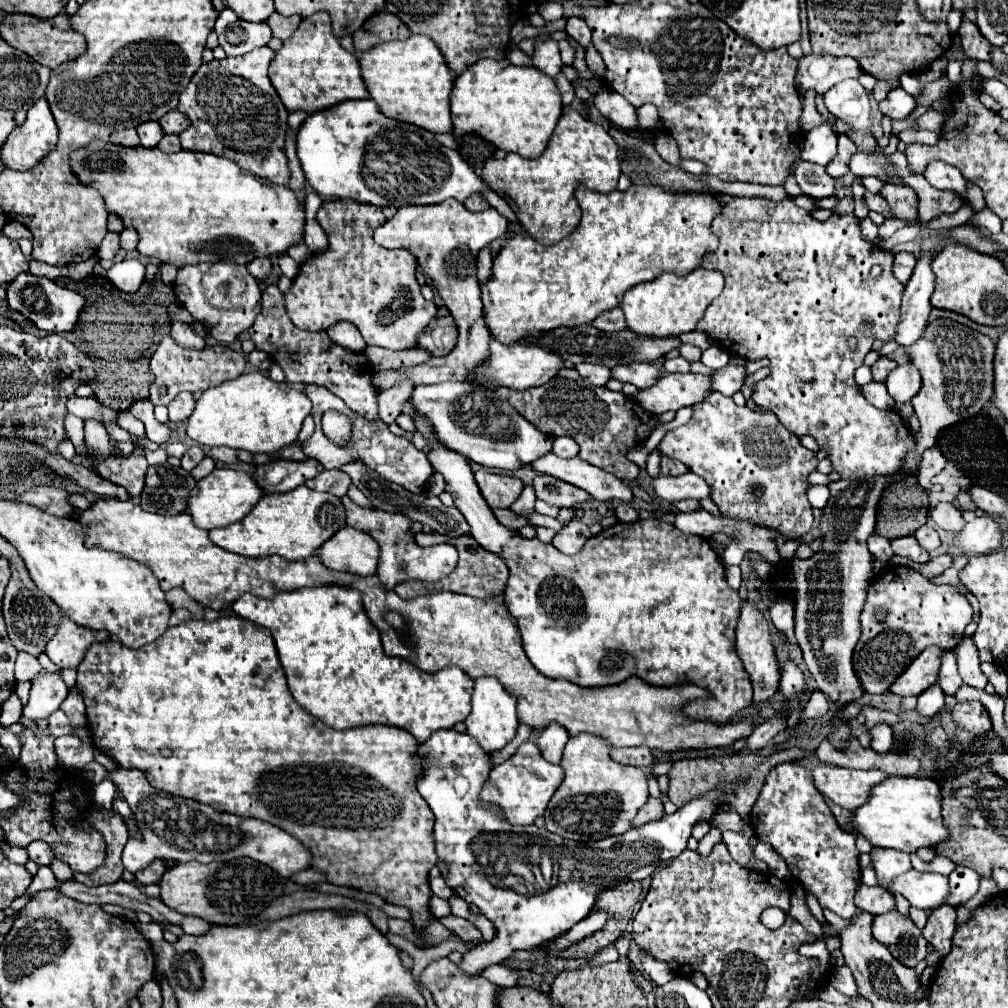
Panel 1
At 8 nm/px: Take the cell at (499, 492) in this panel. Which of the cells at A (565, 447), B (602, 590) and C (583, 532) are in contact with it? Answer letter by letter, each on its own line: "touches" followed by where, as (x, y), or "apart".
A: apart
B: touches (480, 492)
C: apart

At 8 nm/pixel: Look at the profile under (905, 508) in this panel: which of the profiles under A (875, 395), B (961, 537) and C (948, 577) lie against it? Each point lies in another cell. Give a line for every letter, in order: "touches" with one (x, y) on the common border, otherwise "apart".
A: apart
B: apart
C: apart

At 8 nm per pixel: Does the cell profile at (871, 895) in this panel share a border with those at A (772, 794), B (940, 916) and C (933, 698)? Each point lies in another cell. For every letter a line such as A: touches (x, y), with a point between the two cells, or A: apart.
A: touches (854, 896)
B: apart
C: apart

